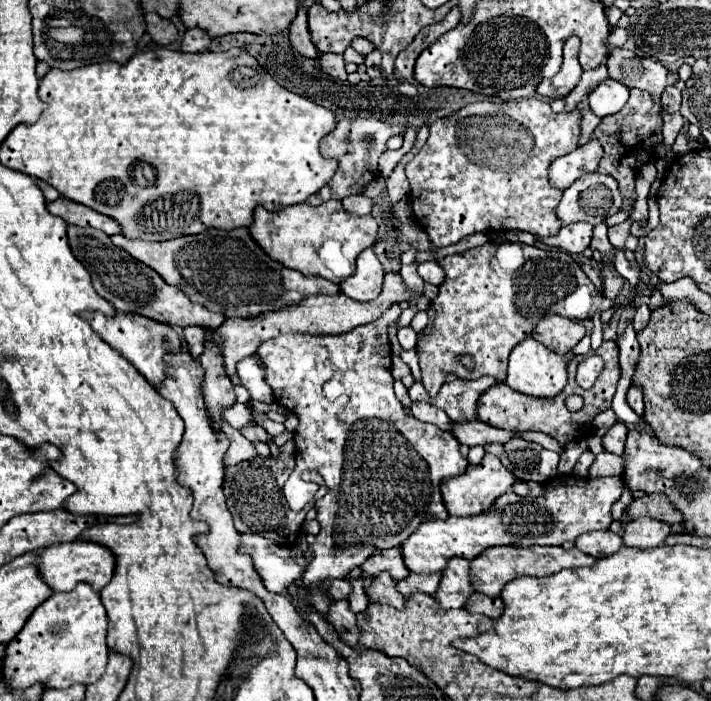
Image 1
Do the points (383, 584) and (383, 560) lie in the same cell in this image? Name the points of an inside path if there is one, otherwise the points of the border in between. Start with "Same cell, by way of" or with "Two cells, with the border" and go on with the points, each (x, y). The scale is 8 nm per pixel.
Two cells, with the border (373, 576), (378, 576), (380, 573), (386, 572), (390, 574), (390, 577), (392, 577), (394, 581), (396, 581)

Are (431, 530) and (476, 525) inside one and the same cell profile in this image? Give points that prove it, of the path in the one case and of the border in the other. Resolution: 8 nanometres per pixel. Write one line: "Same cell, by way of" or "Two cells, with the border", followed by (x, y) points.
Same cell, by way of (453, 528)

